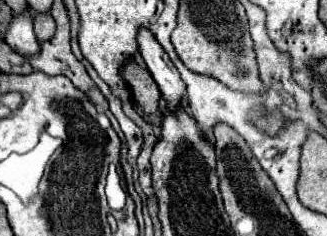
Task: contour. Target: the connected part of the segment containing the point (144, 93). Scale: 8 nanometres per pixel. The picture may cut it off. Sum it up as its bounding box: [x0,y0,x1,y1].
[123,61,163,127]

